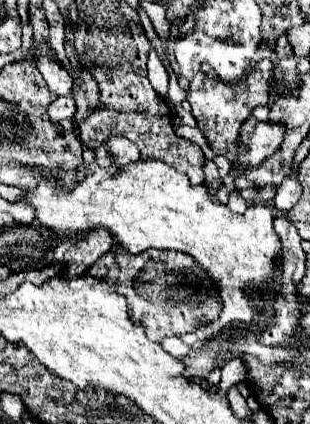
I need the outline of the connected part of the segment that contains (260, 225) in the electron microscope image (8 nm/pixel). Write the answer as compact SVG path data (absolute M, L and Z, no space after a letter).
M161 161L129 163L123 171L117 171L115 165L103 169L91 163L83 165L77 177L79 181L73 193L61 193L55 183L41 179L39 187L23 197L23 201L35 207L41 227L71 239L93 227L105 227L121 247L127 247L135 255L149 247L175 249L191 255L201 269L207 269L213 279L221 281L223 311L217 319L219 333L233 323L251 323L265 311L241 287L265 283L273 275L281 253L281 241L273 229L269 205L251 205L243 215L233 213L227 205L215 201L205 185L191 187L183 173L177 173Z

